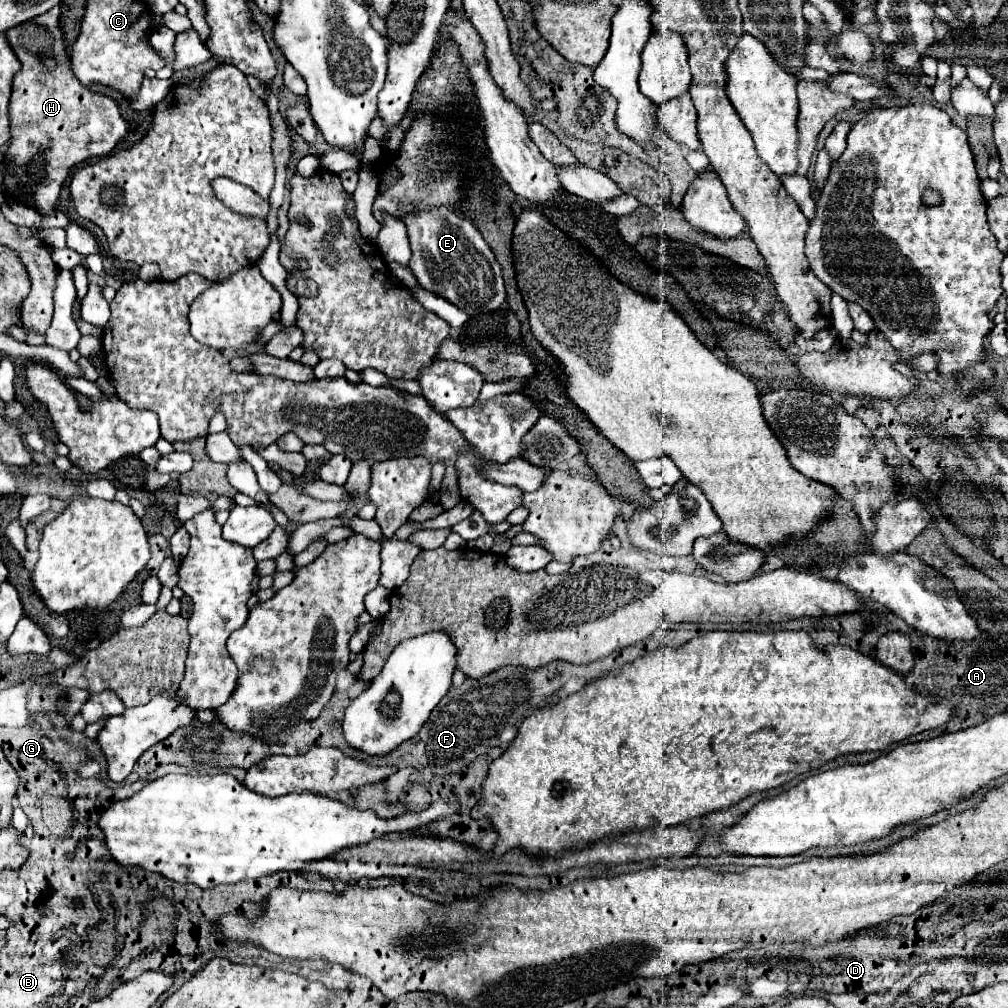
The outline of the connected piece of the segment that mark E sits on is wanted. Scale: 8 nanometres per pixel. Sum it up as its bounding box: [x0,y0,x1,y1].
[401,207,505,317]

